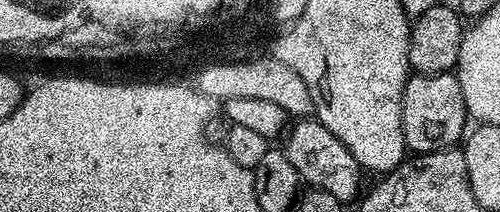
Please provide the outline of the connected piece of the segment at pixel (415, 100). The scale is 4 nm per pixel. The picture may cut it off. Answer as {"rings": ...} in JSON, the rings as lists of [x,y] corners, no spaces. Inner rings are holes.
{"rings":[[[411,74],[402,94],[402,128],[406,146],[411,152],[442,151],[446,147],[455,146],[467,134],[466,123],[468,124],[468,116],[464,93],[460,93],[457,74]]]}

